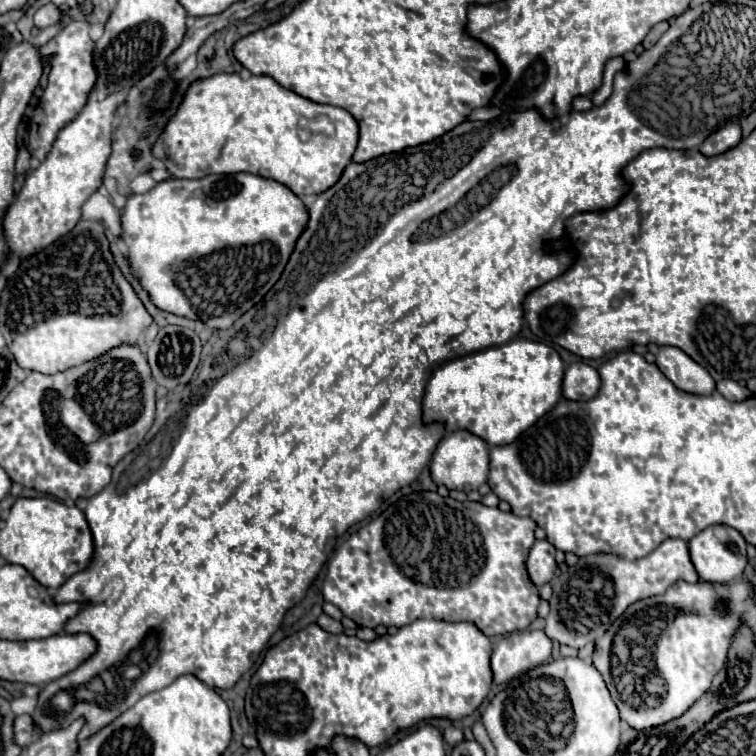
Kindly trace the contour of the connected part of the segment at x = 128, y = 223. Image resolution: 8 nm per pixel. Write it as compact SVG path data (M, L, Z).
M252 173L160 181L148 193L130 195L120 217L130 269L150 295L150 301L162 311L194 321L200 319L212 329L228 329L242 313L264 299L280 279L306 221L304 203L288 187Z

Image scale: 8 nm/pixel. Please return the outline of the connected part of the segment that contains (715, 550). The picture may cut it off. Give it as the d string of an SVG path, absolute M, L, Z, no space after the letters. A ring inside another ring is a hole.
M728 525L706 527L704 531L700 531L688 541L688 549L690 549L690 559L694 563L694 569L702 581L728 583L734 579L738 581L742 577L742 571L746 567L746 541L736 529Z

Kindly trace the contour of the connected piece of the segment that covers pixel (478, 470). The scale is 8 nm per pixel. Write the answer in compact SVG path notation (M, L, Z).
M454 431L444 435L434 451L430 475L436 485L444 485L446 489L458 489L464 493L476 491L482 483L486 483L488 477L488 445L468 431Z

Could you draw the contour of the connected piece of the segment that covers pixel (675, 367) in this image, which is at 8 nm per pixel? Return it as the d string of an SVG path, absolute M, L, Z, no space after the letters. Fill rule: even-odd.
M660 347L656 365L676 389L692 395L710 395L716 389L716 381L710 377L710 373L678 347Z

